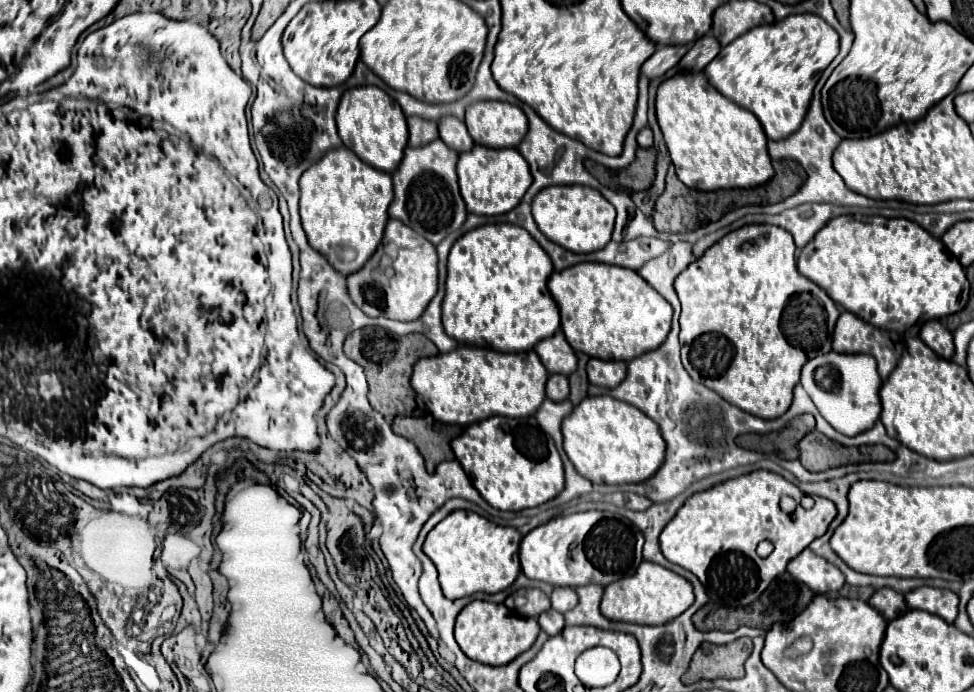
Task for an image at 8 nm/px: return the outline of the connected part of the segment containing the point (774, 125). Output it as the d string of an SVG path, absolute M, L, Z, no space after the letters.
M795 14L739 36L707 64L703 74L725 98L753 112L767 138L783 140L801 126L813 88L837 54L839 34L821 16Z

